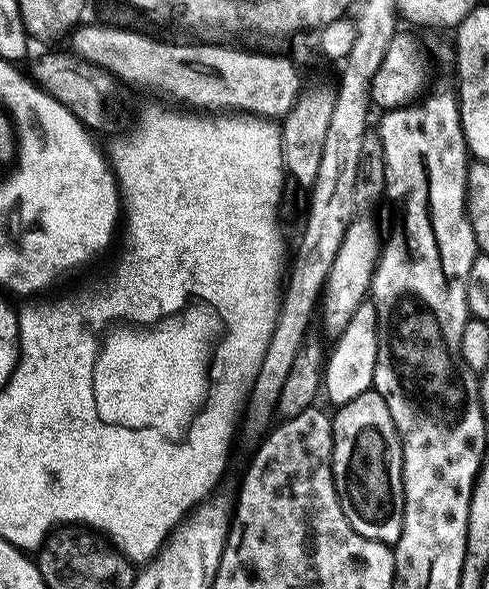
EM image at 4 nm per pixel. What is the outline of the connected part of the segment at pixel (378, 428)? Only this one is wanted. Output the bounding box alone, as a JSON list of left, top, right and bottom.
[331,389,402,545]

